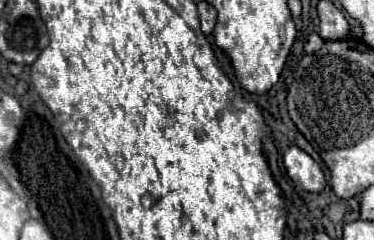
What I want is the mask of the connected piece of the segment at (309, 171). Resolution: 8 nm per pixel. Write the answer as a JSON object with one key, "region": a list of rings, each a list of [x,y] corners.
{"region":[[[289,146],[285,150],[285,168],[295,186],[307,192],[321,192],[325,188],[325,174],[321,166],[299,146]]]}

